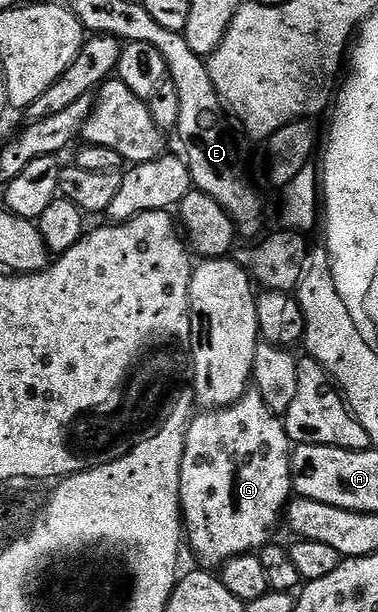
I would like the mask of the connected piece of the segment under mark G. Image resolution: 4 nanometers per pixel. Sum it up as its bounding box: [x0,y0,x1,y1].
[180,389,293,571]

